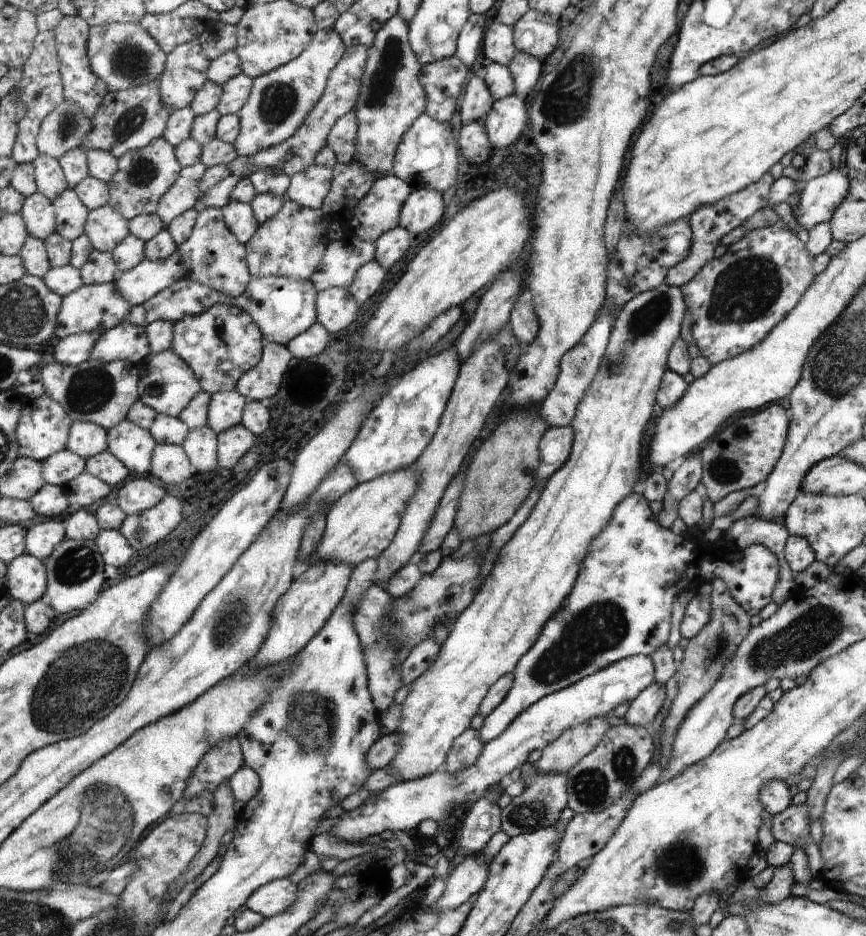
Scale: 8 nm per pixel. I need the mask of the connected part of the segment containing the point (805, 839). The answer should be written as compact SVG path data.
M807 804L790 805L772 817L772 836L793 847L802 847L809 858L809 867L814 880L822 880L823 858L819 847L810 838L810 820Z

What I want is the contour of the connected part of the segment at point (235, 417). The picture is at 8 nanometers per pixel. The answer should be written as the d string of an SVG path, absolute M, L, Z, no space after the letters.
M236 389L213 395L209 410L209 425L220 435L241 424L248 399Z

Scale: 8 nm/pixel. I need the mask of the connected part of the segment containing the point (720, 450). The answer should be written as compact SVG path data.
M779 405L767 406L764 410L748 412L745 415L739 415L738 418L731 418L726 428L722 430L722 434L716 434L711 442L699 451L698 456L703 463L702 482L706 488L707 497L713 504L734 491L750 489L759 482L765 482L769 474L773 472L784 444L786 444L788 424L790 421L786 416L786 409Z

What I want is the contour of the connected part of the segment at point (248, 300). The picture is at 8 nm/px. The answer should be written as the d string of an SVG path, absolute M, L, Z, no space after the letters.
M252 277L246 290L237 296L233 303L250 315L250 318L258 325L264 339L271 343L286 345L289 340L317 323L317 294L317 289L310 279Z

